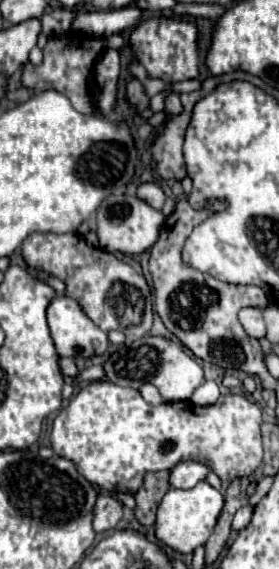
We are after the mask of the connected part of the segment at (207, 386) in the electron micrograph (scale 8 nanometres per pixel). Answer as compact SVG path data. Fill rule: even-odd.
M204 381L190 397L194 405L212 405L220 397L220 387L214 381Z

